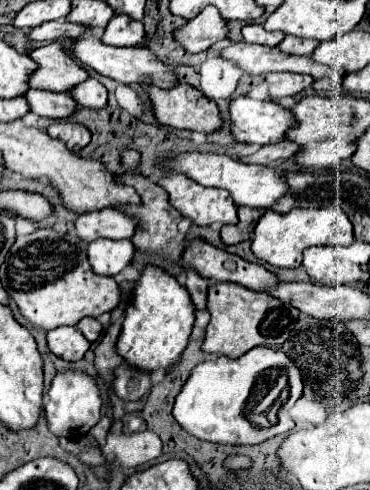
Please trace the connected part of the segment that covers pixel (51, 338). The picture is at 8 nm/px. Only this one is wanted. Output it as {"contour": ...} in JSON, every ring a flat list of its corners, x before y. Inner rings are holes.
{"contour":[[76,326,54,328,48,332,46,340,48,340,48,348,54,356,58,356,62,360,70,360,70,362,82,360,86,350,90,348,88,340,84,340,84,336,80,336]]}

